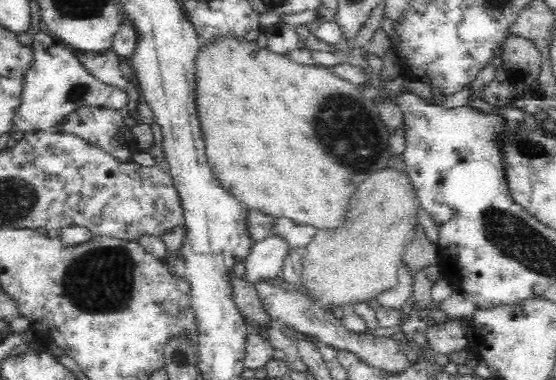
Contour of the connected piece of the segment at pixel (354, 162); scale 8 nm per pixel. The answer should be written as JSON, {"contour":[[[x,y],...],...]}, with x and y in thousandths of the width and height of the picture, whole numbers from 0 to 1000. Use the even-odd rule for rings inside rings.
{"contour":[[[403,89],[381,100],[360,118],[360,134],[349,150],[349,200],[353,297],[356,297],[358,334],[367,371],[369,408],[381,458],[394,474],[397,492],[424,521],[442,550],[471,555],[482,568],[504,574],[513,568],[538,592],[561,592],[570,603],[595,603],[612,595],[622,563],[629,518],[644,487],[673,458],[696,439],[701,421],[698,371],[701,347],[687,324],[685,305],[671,279],[667,263],[651,253],[651,245],[631,216],[615,211],[599,184],[583,171],[545,171],[509,142],[486,134],[482,124],[468,126],[459,108],[444,111],[430,95]]]}

